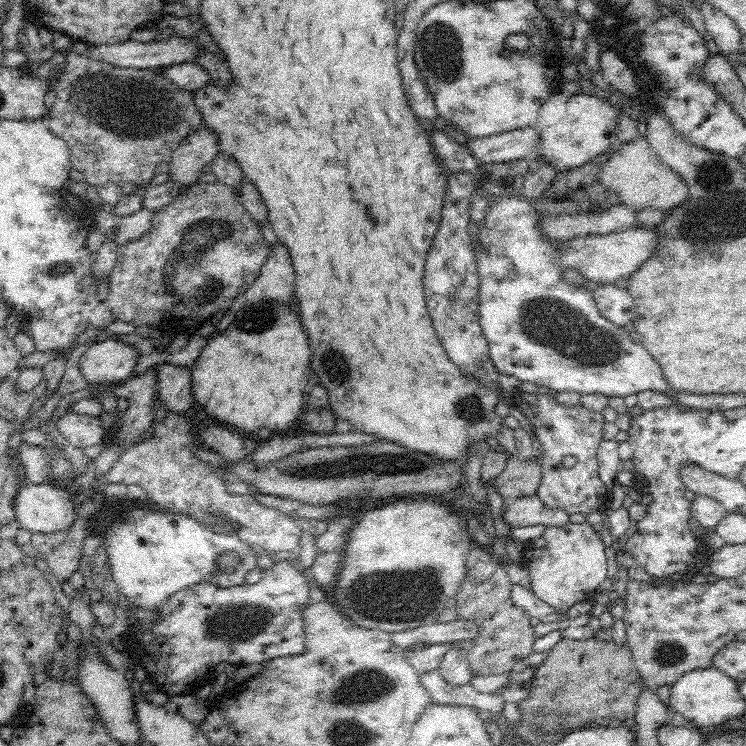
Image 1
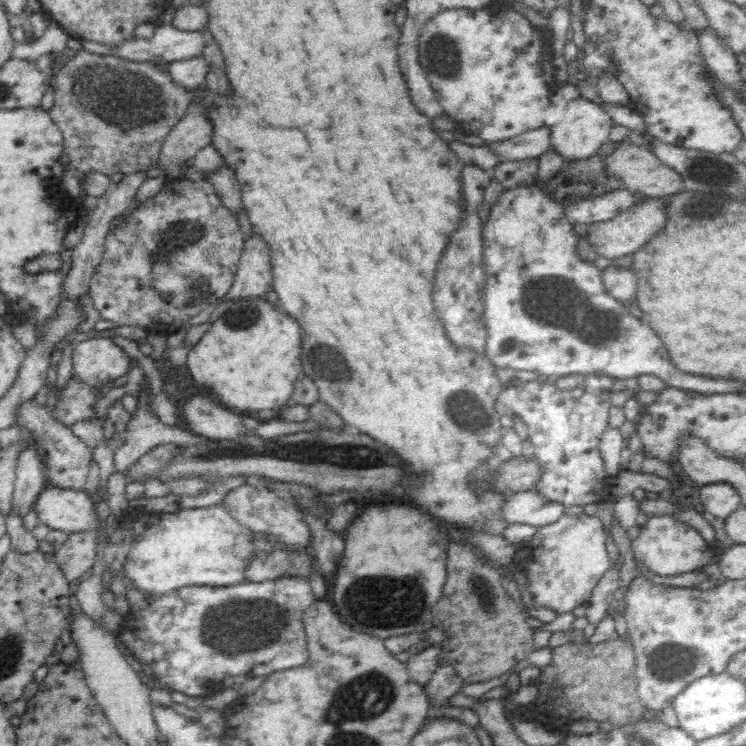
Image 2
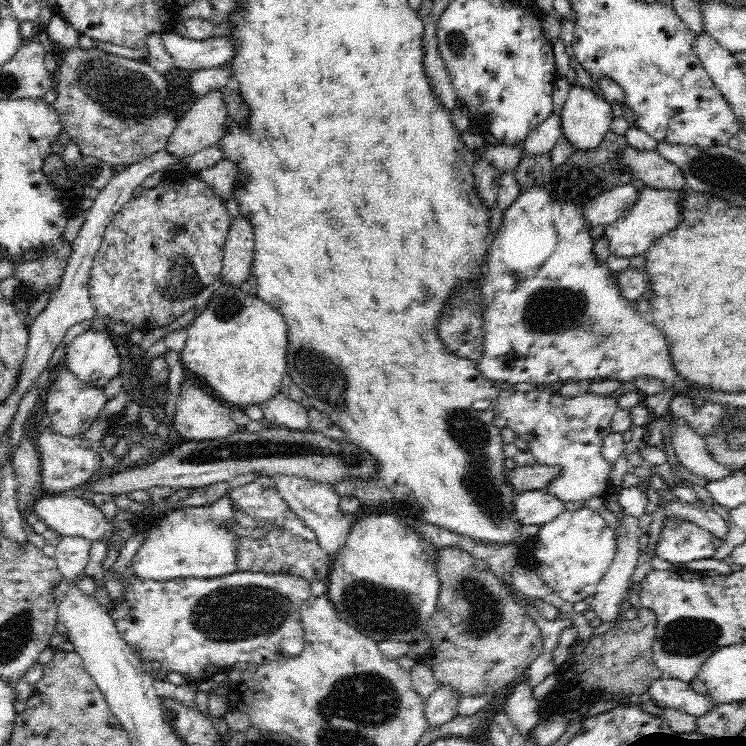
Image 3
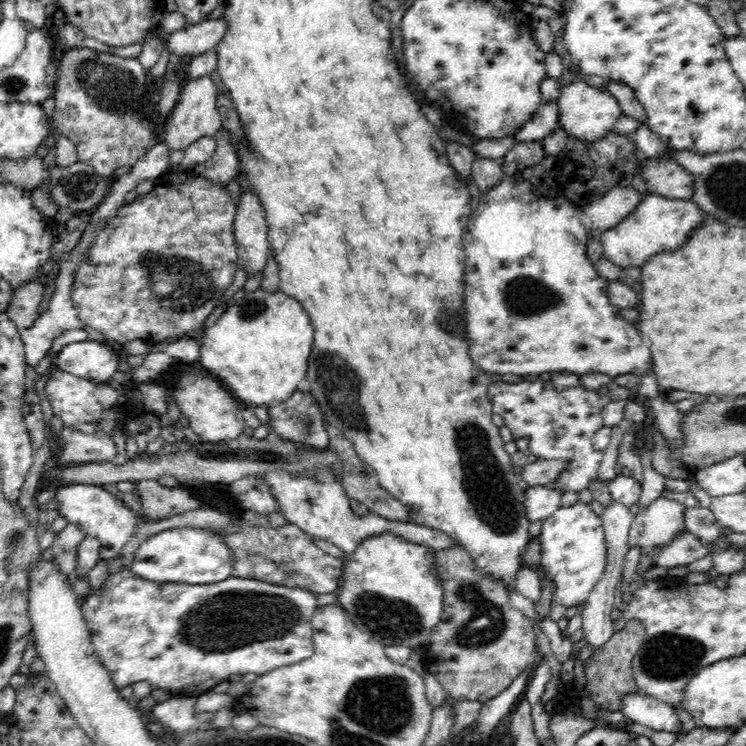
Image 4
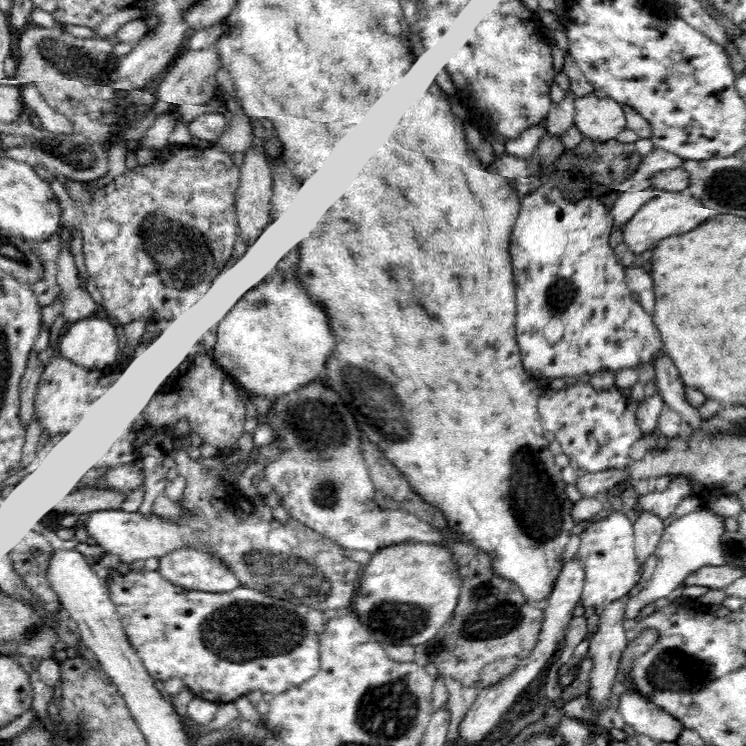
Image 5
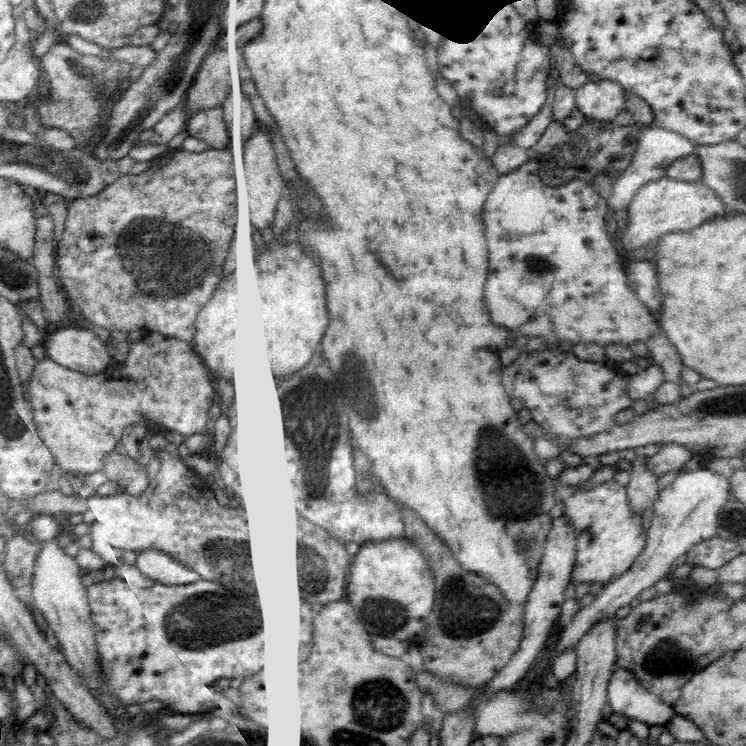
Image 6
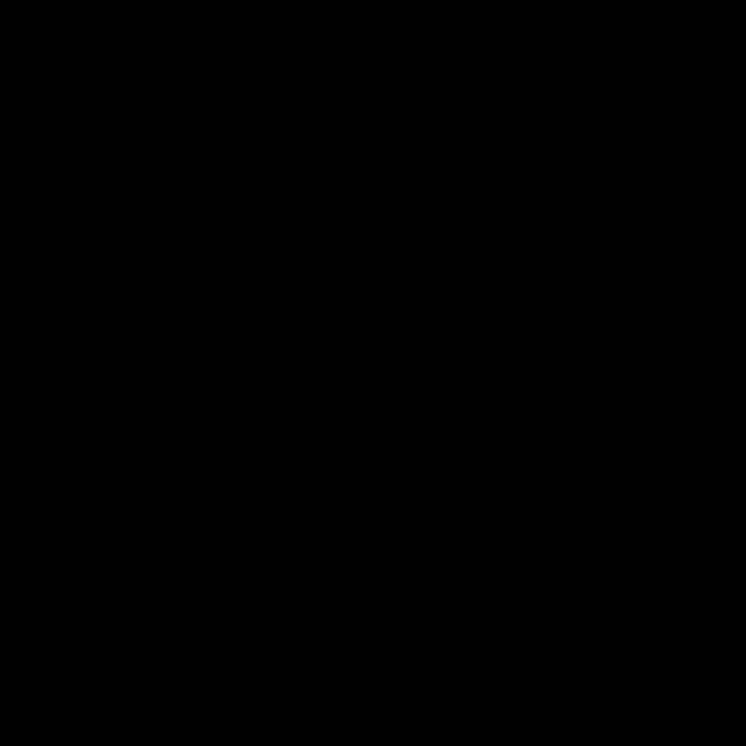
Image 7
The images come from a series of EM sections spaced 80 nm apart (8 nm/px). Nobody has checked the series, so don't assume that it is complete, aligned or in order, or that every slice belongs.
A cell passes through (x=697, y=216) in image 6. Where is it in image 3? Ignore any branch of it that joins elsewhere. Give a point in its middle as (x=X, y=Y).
(x=655, y=212)

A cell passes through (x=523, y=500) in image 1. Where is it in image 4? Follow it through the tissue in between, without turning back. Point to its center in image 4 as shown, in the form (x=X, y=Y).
(x=539, y=504)

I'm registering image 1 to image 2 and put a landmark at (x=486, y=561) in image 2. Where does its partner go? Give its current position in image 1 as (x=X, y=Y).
(x=501, y=559)

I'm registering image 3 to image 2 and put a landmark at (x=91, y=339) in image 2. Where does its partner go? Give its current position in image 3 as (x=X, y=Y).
(x=90, y=333)

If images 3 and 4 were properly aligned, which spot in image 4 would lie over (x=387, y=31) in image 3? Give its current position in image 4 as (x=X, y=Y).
(x=345, y=31)

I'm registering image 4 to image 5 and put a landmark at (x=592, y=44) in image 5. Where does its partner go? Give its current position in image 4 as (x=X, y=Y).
(x=583, y=29)

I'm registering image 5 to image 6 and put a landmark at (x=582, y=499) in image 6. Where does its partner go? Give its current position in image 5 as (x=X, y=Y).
(x=601, y=526)

